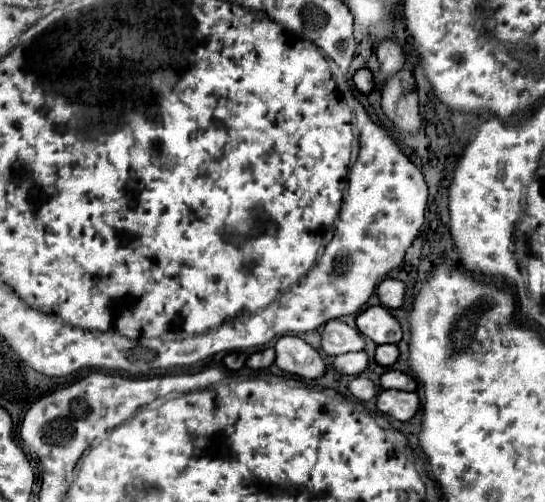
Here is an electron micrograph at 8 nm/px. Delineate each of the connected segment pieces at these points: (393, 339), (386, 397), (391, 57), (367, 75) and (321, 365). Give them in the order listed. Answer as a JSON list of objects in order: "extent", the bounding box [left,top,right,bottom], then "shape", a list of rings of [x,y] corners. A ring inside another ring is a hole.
[{"extent":[357,306,401,344],"shape":[[[371,306],[357,318],[361,334],[371,338],[375,344],[397,344],[401,340],[401,326],[383,306]]]},{"extent":[377,390,419,422],"shape":[[[381,390],[381,394],[377,396],[377,408],[383,414],[393,416],[395,420],[407,422],[419,410],[419,396],[415,392],[403,390]]]},{"extent":[375,38,405,86],"shape":[[[387,38],[379,44],[377,58],[379,58],[379,64],[381,64],[381,72],[379,72],[375,82],[377,82],[377,86],[381,86],[387,80],[387,76],[395,74],[403,66],[405,56],[403,56],[401,44],[395,38]]]},{"extent":[353,70,375,94],"shape":[[[359,70],[359,72],[353,76],[353,80],[355,80],[357,90],[359,90],[359,92],[363,92],[363,94],[371,94],[371,92],[373,92],[373,88],[375,88],[373,74],[371,74],[369,70]]]},{"extent":[275,336,325,380],"shape":[[[281,336],[275,344],[275,352],[275,364],[289,374],[313,380],[323,376],[325,372],[325,362],[321,354],[297,336]]]}]

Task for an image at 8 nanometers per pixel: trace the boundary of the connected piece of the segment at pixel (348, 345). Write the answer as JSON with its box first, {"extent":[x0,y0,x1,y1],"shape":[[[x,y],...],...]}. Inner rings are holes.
{"extent":[321,320,365,356],"shape":[[[331,320],[323,328],[321,346],[329,356],[339,356],[339,354],[363,350],[365,342],[363,342],[363,336],[355,328],[347,326],[341,320]]]}

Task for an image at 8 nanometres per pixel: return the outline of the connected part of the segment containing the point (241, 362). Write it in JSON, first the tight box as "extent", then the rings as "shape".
{"extent":[223,352,247,370],"shape":[[[231,352],[225,356],[223,364],[229,368],[229,370],[241,370],[247,362],[247,354],[245,352]]]}

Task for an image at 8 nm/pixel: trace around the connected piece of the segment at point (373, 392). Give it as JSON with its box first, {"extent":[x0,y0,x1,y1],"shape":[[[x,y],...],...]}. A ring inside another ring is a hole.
{"extent":[349,376,379,402],"shape":[[[357,376],[355,380],[349,382],[349,392],[351,392],[355,398],[367,402],[367,400],[373,400],[373,398],[379,394],[379,388],[377,388],[369,378]]]}

